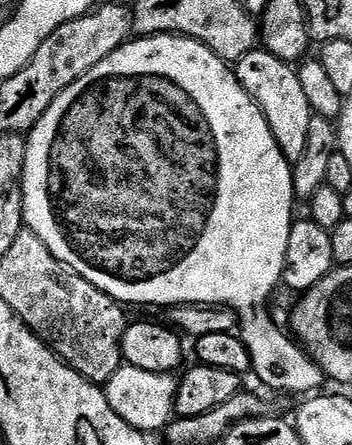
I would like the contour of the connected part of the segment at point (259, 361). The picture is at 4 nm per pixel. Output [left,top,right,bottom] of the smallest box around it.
[21,34,327,394]

